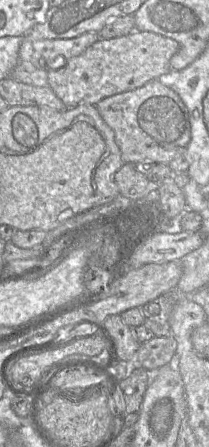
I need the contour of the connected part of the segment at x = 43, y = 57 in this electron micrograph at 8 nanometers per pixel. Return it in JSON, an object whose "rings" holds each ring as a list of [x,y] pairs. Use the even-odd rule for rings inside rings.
{"rings":[[[88,32],[71,39],[27,39],[23,36],[23,41],[19,49],[19,62],[29,62],[36,68],[46,71],[58,70],[63,68],[68,61],[81,55],[92,44],[101,40],[97,32]]]}

